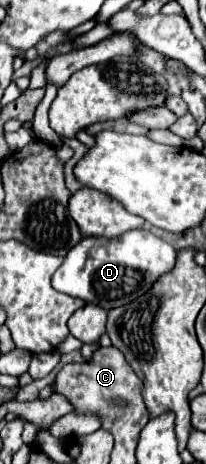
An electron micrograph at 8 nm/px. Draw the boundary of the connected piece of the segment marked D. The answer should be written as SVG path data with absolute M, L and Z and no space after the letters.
M144 229L128 231L116 239L84 237L68 251L62 267L52 277L52 287L108 311L144 295L164 273L174 269L176 255L178 251L170 243L144 233Z

